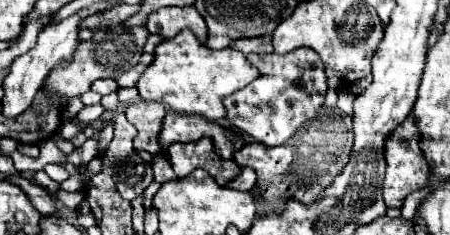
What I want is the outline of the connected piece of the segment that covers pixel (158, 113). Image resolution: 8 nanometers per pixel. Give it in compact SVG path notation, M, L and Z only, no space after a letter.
M139 101L127 107L125 111L127 119L137 127L139 135L135 139L135 147L149 151L153 155L163 153L163 147L159 147L157 143L157 135L161 131L163 125L163 115L165 115L165 107L161 103L147 103L147 101Z

